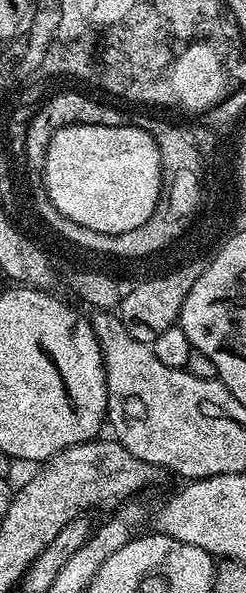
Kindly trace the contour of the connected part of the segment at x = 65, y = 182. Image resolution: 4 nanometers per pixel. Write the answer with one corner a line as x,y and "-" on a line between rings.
69,124
57,129
48,142
43,161
43,189
53,206
77,225
97,233
121,234
150,221
161,203
164,170
163,158
153,137
138,125

